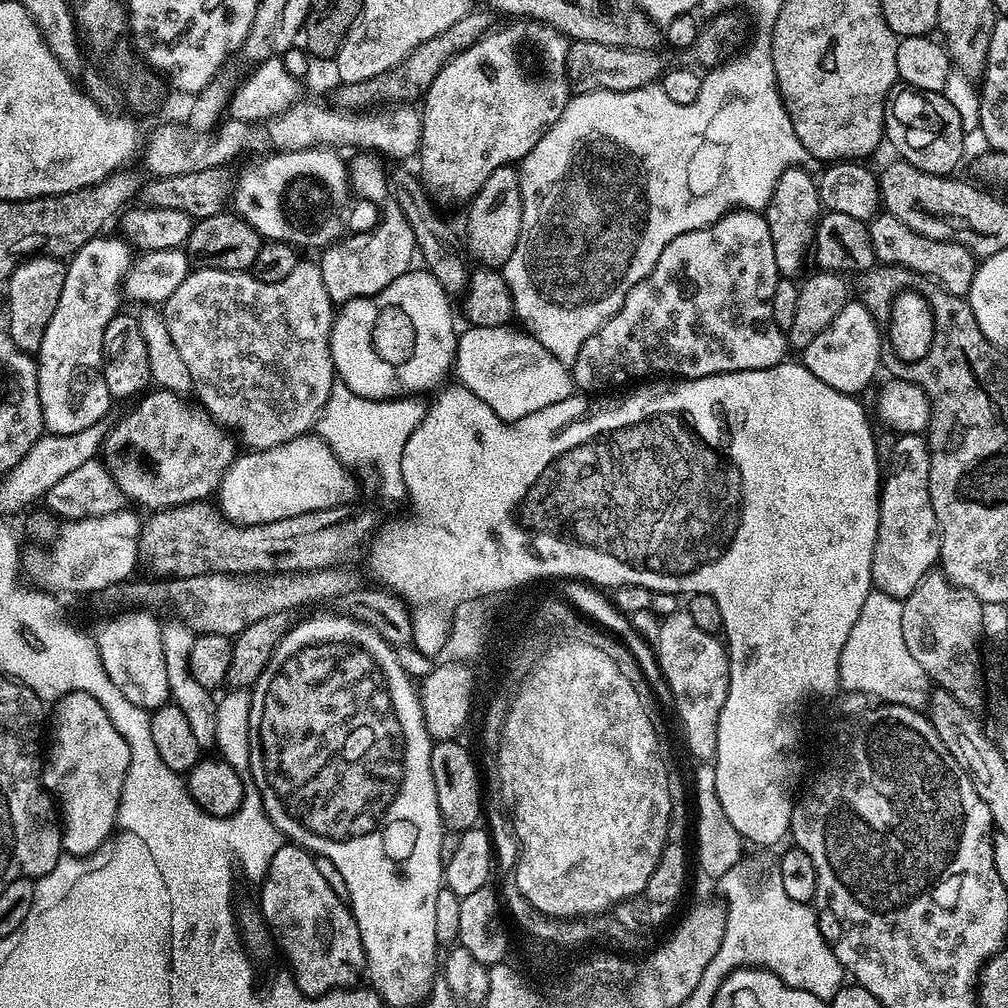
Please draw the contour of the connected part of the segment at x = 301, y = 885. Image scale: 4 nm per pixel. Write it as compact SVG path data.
M285 842L278 854L270 862L268 872L262 878L260 905L258 911L267 922L275 947L284 951L288 959L290 975L307 996L321 996L333 992L335 988L350 988L361 983L366 972L364 947L351 907L338 894L334 894L330 885L315 866L315 856L301 848L299 844Z

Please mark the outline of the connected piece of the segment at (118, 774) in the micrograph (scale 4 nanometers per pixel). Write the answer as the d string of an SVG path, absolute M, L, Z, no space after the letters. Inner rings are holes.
M67 692L61 700L55 701L50 708L50 732L52 728L52 745L46 748L46 767L43 769L44 787L52 793L55 803L58 805L59 815L62 817L62 848L69 856L89 856L91 852L96 852L107 842L113 835L114 829L117 827L116 815L120 812L120 795L123 792L124 783L127 780L128 767L130 766L130 758L132 751L130 746L126 746L126 738L114 726L114 722L110 718L110 714L102 706L102 702L98 702L98 698L94 698L85 692Z

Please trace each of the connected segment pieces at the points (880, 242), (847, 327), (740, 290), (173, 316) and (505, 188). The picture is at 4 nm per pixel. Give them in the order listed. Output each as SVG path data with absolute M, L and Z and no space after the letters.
M887 214L873 216L868 224L868 233L874 254L881 265L916 272L919 276L931 278L950 294L967 297L978 260L966 246L955 244L953 240L926 238L898 222L898 218Z
M856 298L849 299L842 310L838 310L838 318L810 342L802 350L802 362L814 378L826 382L839 392L860 394L860 391L871 382L882 368L882 332L872 317L872 312L864 304L859 304Z
M733 210L727 212L718 222L706 226L702 230L690 230L686 234L678 234L662 250L658 257L658 262L654 270L642 282L638 282L626 294L626 302L622 302L620 312L608 319L600 329L597 330L578 350L576 361L570 365L570 373L573 385L584 394L600 394L603 388L612 388L615 384L624 384L627 380L632 380L635 376L648 378L651 372L661 372L664 378L687 378L697 380L703 376L717 376L723 372L741 372L742 370L766 370L779 364L785 363L787 352L790 352L790 345L786 333L774 322L774 310L772 309L772 299L774 298L774 286L781 280L780 271L774 262L774 242L770 238L770 226L768 219L759 212L747 210Z
M298 262L294 266L294 270L290 270L290 275L288 275L286 278L282 278L282 282L270 282L269 284L256 279L256 277L252 275L251 271L231 272L230 270L214 270L213 268L196 268L195 270L189 271L188 277L186 277L186 279L184 279L182 282L182 286L178 286L178 290L174 290L174 294L170 294L170 298L164 301L162 305L162 311L164 311L164 320L159 316L158 313L156 313L159 312L156 310L144 310L141 311L144 313L139 313L138 316L140 321L140 329L142 330L142 338L146 340L146 354L148 355L148 361L150 362L150 374L152 375L151 383L155 385L157 389L166 392L175 392L177 394L185 394L184 392L191 390L193 384L193 386L196 387L197 398L200 399L202 403L204 403L204 405L202 405L203 411L207 413L207 415L211 416L212 419L220 425L221 429L227 430L229 433L231 433L231 435L235 437L235 439L239 441L241 445L244 443L245 445L243 447L245 449L254 452L262 452L264 450L270 450L276 446L282 446L294 438L298 438L299 436L307 436L313 431L316 421L320 418L320 412L324 409L326 402L330 398L330 390L332 389L332 385L334 383L334 369L332 366L332 355L330 354L330 330L332 329L334 306L332 300L329 299L325 292L325 286L322 282L322 274L320 273L319 263L312 262L312 264L304 264L304 262Z
M513 166L499 167L482 184L468 204L466 246L483 267L503 267L517 245L521 233L521 190L519 171Z

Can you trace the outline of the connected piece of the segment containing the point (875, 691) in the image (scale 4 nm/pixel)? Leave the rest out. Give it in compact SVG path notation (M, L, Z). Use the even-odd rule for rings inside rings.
M873 590L866 598L866 606L862 606L862 614L858 614L858 622L842 648L839 670L840 687L845 693L917 710L929 703L930 681L926 670L918 666L906 646L906 638L902 638L902 603L885 592Z

